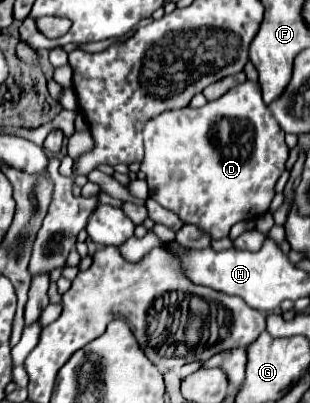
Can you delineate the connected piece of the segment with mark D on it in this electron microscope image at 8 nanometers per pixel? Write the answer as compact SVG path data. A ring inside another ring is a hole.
M245 81L233 87L223 97L209 101L201 109L185 107L175 111L163 111L159 117L149 119L143 131L145 157L141 161L141 171L147 175L149 197L161 207L173 211L183 219L183 223L193 223L201 231L207 231L213 239L223 239L229 235L231 225L245 219L255 219L267 213L273 197L275 185L289 157L289 147L285 145L285 131L275 123L275 117L261 99L261 89L257 83Z

